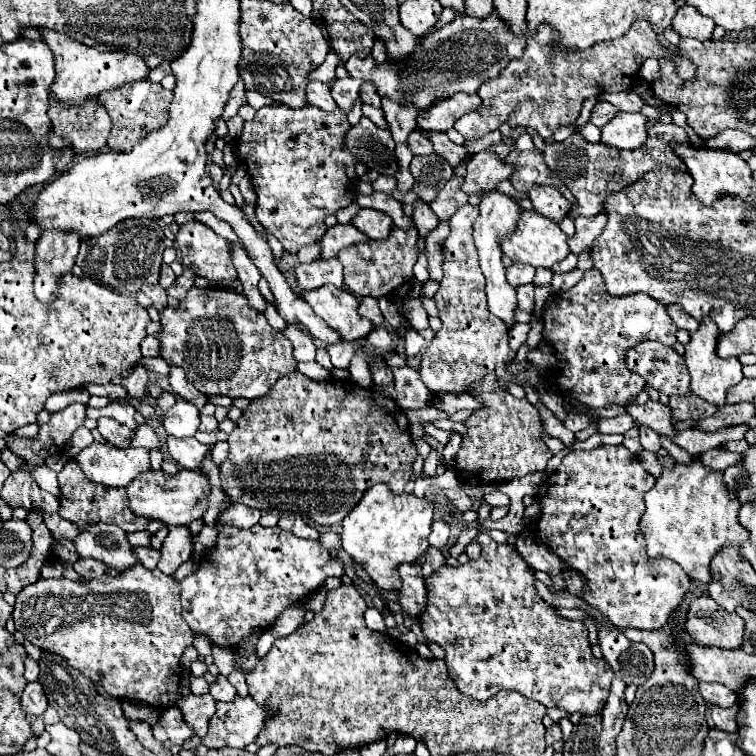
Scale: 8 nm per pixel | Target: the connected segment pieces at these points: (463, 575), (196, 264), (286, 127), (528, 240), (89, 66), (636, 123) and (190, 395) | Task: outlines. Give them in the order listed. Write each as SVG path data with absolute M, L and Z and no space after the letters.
M480 533L476 541L482 545L478 559L458 567L444 565L426 579L426 607L418 617L424 637L446 651L444 661L458 691L484 701L502 689L512 689L544 707L560 707L570 715L582 713L586 717L602 711L608 699L612 671L604 659L594 659L584 623L560 617L556 607L538 597L534 569L512 545L496 543L486 533Z
M190 221L182 225L176 235L176 247L180 251L182 263L192 265L198 275L212 281L236 279L236 269L230 259L228 241L216 235L204 223Z
M268 105L268 107L262 107L256 111L256 117L248 123L244 123L242 127L242 133L238 135L236 139L236 159L238 163L246 169L250 181L252 181L252 187L258 195L258 201L256 201L256 217L258 221L262 223L262 227L266 227L282 245L286 251L290 253L296 253L302 245L310 245L314 241L318 241L324 231L326 231L326 223L324 223L324 217L328 213L338 213L342 207L348 207L356 195L358 195L358 175L356 175L356 157L352 157L352 153L344 153L344 149L340 149L340 145L344 145L344 133L348 133L350 129L350 123L346 119L346 113L342 113L340 109L332 111L332 113L322 113L320 109L312 107L312 105L306 105L302 109L290 109L290 107L284 107L284 105Z
M524 211L516 231L502 241L502 251L514 261L514 263L530 263L532 267L546 267L552 269L556 263L566 259L570 253L570 247L566 243L566 233L558 227L556 221L548 221L548 217L536 213L536 211Z
M50 29L42 31L42 39L48 43L48 47L54 51L54 57L56 57L56 79L54 79L52 91L56 95L56 99L62 103L78 105L92 95L100 95L106 89L114 89L124 83L148 79L148 75L150 75L150 67L146 65L144 57L140 57L140 55L124 53L124 51L102 53L64 33L50 31Z
M618 113L602 127L602 143L616 149L640 149L648 137L642 113Z
M172 367L170 369L170 385L174 389L174 393L178 393L182 399L192 401L198 409L202 409L208 403L208 395L200 393L192 383L186 381L186 375L180 367Z

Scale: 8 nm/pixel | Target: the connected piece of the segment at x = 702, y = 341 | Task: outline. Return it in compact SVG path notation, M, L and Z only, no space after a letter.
M704 317L704 321L700 321L700 327L696 333L692 333L692 339L690 343L686 345L686 353L684 353L684 359L686 359L686 367L690 371L690 391L700 395L702 399L722 407L726 401L726 391L734 385L738 385L742 381L742 365L738 361L738 357L732 357L732 359L720 359L716 357L716 341L718 341L718 335L720 331L716 329L716 325L712 325L712 319L710 317Z

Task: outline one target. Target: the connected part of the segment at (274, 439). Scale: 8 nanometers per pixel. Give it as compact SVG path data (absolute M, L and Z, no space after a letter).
M292 371L280 377L268 395L252 401L236 421L234 431L228 435L230 455L220 465L220 479L224 481L226 495L236 503L260 511L282 511L302 517L316 527L332 527L340 523L362 499L362 493L376 483L386 483L392 493L404 493L410 481L410 465L418 455L410 441L408 427L404 411L390 397L374 395L352 381L332 379L332 383L316 383L300 371Z

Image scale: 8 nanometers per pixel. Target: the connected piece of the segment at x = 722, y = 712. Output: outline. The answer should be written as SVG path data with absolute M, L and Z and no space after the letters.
M732 705L730 709L718 709L718 707L712 707L712 721L718 729L724 729L724 731L736 731L738 725L736 725L736 711L738 711L738 705Z

